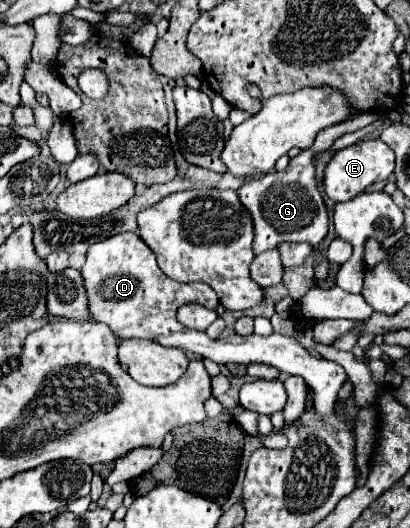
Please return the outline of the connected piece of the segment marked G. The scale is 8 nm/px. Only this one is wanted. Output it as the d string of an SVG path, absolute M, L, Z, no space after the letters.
M363 112L357 118L351 118L343 122L341 126L329 126L323 128L311 150L303 150L297 158L289 162L289 166L283 172L269 172L259 178L245 180L241 188L237 190L237 196L241 204L249 210L251 220L253 220L253 230L255 230L255 240L253 240L253 252L261 254L265 250L273 250L279 242L309 242L313 248L317 248L327 232L329 232L329 218L327 218L327 208L323 204L321 192L317 188L315 180L315 166L313 166L313 156L319 152L325 152L331 148L331 144L343 136L345 132L355 132L373 120L377 120L381 112Z

